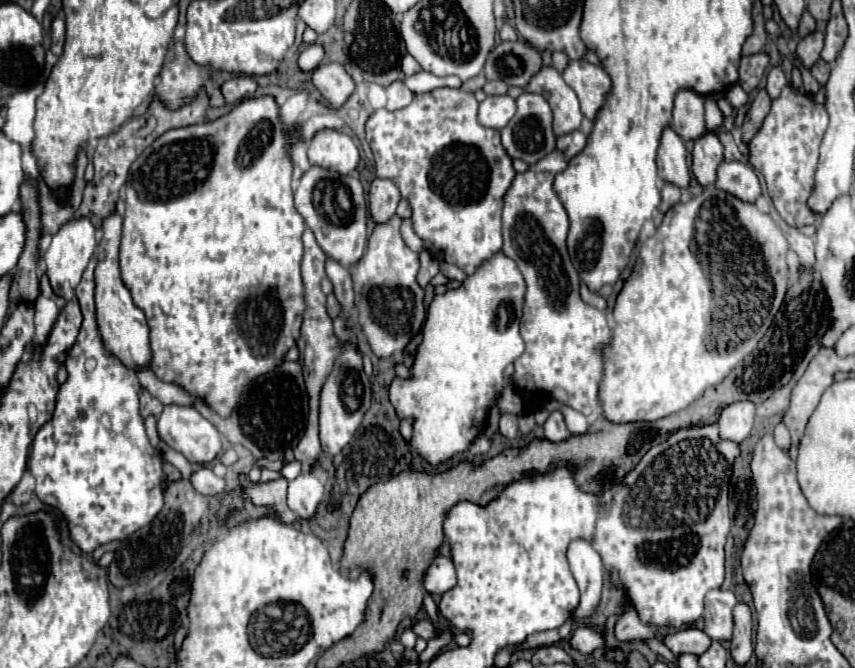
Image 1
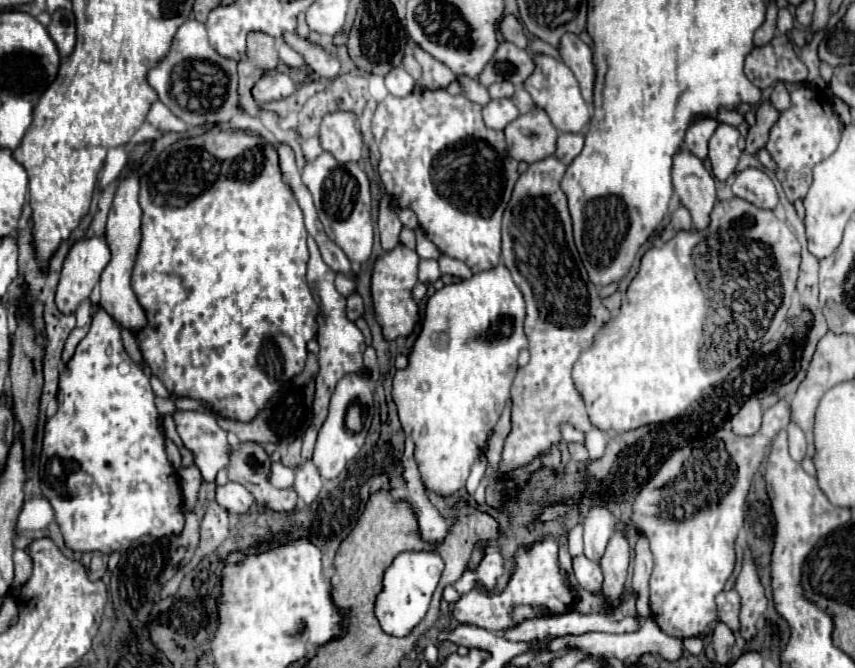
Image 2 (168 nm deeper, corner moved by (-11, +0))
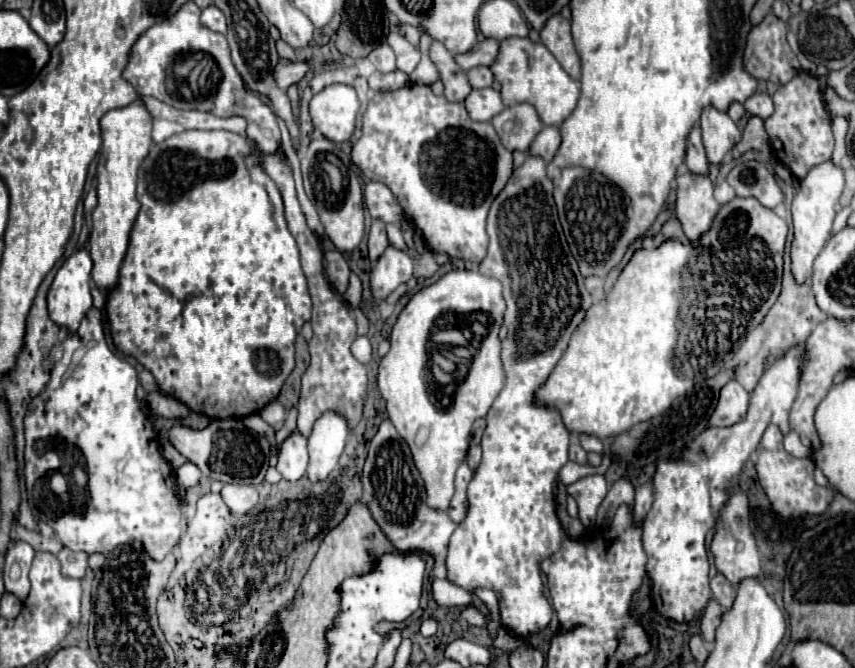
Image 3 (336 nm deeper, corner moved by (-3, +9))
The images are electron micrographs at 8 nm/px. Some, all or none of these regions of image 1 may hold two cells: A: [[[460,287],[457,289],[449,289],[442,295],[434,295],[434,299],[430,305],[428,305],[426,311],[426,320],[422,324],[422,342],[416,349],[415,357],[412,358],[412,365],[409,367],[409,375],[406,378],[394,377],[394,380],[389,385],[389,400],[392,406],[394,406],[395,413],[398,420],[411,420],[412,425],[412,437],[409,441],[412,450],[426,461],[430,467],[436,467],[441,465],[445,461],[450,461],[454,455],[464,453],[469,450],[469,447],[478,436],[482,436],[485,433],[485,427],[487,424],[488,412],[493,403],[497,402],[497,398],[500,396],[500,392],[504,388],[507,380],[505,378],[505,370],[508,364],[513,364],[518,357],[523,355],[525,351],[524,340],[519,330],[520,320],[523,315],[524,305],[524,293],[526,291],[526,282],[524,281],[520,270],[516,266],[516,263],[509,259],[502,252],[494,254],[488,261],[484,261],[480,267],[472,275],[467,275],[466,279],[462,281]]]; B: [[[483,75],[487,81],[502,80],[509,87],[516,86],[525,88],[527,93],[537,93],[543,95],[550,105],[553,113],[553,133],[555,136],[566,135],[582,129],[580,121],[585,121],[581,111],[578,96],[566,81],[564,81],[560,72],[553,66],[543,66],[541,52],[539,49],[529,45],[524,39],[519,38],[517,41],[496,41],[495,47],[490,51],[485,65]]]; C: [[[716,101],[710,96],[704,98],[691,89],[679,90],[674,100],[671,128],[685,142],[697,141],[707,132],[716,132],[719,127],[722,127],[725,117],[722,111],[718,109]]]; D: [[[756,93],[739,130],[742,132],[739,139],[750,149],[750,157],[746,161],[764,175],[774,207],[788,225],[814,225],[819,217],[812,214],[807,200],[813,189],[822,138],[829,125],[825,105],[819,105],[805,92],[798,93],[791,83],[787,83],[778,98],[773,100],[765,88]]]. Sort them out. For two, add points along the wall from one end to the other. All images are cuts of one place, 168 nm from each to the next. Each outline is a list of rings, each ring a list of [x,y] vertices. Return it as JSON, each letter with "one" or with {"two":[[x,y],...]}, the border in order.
{"A":"one","B":{"two":[[543,66],[525,85],[525,88]]},"C":{"two":[[705,98],[703,113],[707,131]]},"D":{"two":[[771,100],[770,108],[763,118],[759,129],[747,144]]}}

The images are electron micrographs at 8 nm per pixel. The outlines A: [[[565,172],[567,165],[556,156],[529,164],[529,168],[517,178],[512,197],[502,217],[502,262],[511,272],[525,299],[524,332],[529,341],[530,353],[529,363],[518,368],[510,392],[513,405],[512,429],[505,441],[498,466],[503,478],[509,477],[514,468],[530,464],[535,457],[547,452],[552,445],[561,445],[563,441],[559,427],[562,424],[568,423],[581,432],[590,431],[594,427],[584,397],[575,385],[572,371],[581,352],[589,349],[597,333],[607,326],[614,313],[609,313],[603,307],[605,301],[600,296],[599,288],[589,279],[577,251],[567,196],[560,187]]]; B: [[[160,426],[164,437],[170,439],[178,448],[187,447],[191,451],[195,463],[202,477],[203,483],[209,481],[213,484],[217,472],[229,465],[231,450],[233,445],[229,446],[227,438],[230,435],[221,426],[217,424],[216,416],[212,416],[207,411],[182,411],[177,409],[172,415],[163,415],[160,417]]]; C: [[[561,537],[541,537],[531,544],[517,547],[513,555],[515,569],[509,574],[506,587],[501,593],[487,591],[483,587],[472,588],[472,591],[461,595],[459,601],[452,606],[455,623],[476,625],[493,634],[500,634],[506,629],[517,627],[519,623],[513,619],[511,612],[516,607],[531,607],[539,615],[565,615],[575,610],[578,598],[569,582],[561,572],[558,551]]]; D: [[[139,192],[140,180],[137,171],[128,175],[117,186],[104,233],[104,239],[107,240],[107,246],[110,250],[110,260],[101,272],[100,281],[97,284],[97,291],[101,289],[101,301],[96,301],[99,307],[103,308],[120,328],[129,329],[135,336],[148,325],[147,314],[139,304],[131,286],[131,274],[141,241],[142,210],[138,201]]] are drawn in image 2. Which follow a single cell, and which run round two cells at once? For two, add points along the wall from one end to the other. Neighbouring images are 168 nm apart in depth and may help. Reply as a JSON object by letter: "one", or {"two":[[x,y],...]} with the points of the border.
{"A":"one","B":{"two":[[173,416],[172,420],[176,432],[183,445]]},"C":"one","D":"one"}

